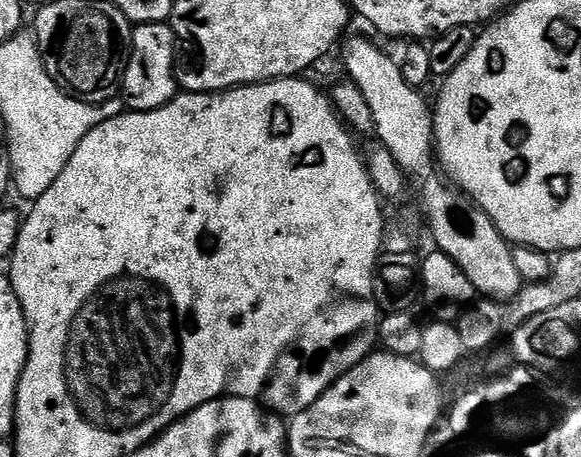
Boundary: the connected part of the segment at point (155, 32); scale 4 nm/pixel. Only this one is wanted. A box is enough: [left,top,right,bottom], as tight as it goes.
[120,22,179,111]

